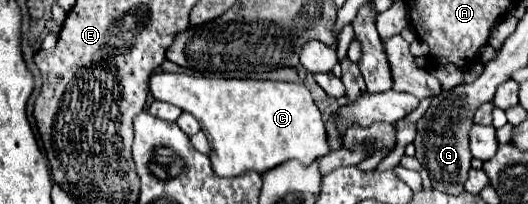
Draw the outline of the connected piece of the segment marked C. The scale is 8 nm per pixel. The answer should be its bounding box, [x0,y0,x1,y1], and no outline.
[149,66,330,176]

